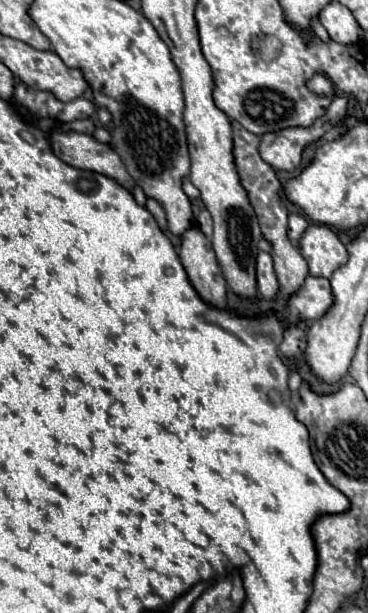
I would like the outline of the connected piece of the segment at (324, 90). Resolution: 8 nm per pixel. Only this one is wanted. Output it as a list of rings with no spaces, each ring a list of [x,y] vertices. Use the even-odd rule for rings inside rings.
[[[314,74],[308,82],[306,82],[306,86],[316,94],[316,96],[332,96],[334,94],[334,84],[332,84],[332,80],[328,78],[328,76],[324,76],[324,74]]]

